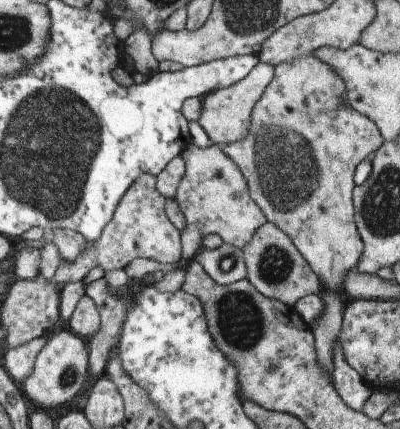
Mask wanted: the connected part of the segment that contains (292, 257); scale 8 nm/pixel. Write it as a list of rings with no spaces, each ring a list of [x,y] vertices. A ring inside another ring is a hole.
[[[266,222],[254,234],[252,241],[243,249],[247,278],[266,297],[293,306],[307,295],[321,295],[323,285],[317,273],[296,249],[294,242],[272,222]]]

